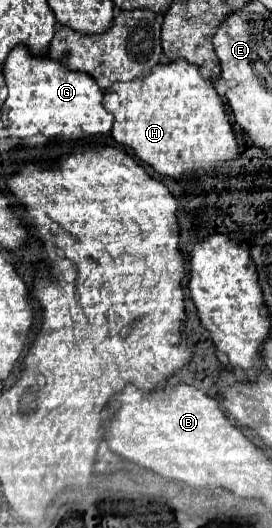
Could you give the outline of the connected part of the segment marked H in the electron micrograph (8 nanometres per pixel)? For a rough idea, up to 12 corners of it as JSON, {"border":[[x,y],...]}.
{"border":[[184,58],[114,82],[112,136],[180,178],[236,158],[214,84]]}

